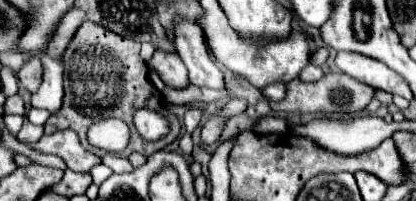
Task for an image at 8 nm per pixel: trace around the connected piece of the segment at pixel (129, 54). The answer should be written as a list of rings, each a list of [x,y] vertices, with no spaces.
[[[84,21],[76,35],[72,37],[70,45],[64,51],[64,105],[60,111],[52,113],[50,119],[46,121],[44,129],[46,133],[58,131],[58,129],[72,129],[80,135],[82,145],[88,151],[98,151],[90,147],[86,141],[86,131],[88,127],[104,117],[118,117],[128,123],[132,137],[128,147],[124,149],[124,157],[132,153],[142,153],[144,157],[150,157],[152,153],[160,151],[164,145],[162,141],[146,141],[140,137],[140,133],[134,129],[134,113],[140,107],[154,109],[154,111],[164,111],[164,103],[156,87],[148,81],[148,65],[140,57],[140,43],[134,39],[126,39],[108,27],[102,27],[98,23]]]

